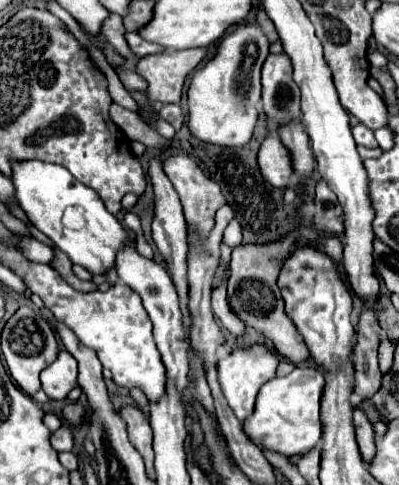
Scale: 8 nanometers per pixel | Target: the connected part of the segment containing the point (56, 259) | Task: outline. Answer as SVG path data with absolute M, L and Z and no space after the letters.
M53 248L53 252L55 252L55 256L53 256L53 260L51 260L49 264L51 264L51 268L55 268L55 270L65 278L67 284L71 284L75 290L81 290L81 292L91 292L91 290L95 290L95 284L93 284L93 282L83 282L83 280L79 280L79 278L73 274L73 264L69 262L69 257L66 254L63 254L59 248Z

